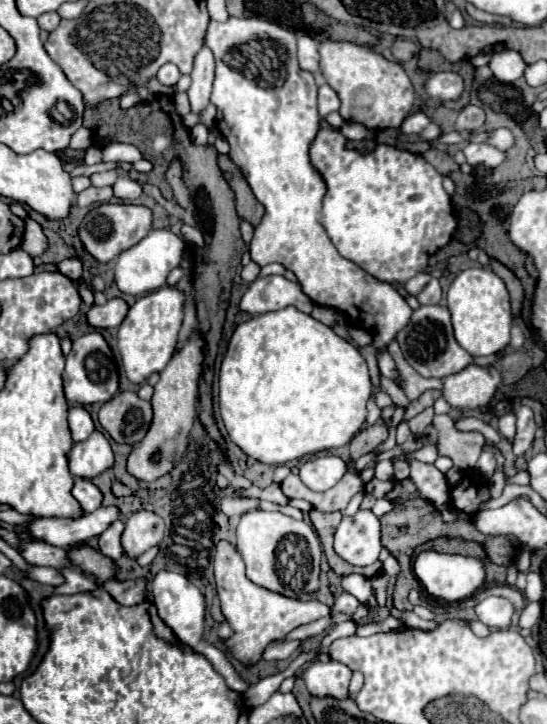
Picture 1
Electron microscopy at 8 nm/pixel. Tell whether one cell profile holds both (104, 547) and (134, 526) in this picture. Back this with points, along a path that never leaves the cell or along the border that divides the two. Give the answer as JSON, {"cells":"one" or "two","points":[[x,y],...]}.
{"cells":"two","points":[[123,519],[124,529],[121,533],[120,542],[124,554]]}

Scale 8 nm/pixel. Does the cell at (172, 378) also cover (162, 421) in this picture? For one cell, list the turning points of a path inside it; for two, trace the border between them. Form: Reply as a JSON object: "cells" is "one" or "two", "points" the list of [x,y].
{"cells":"one","points":[[172,400]]}

